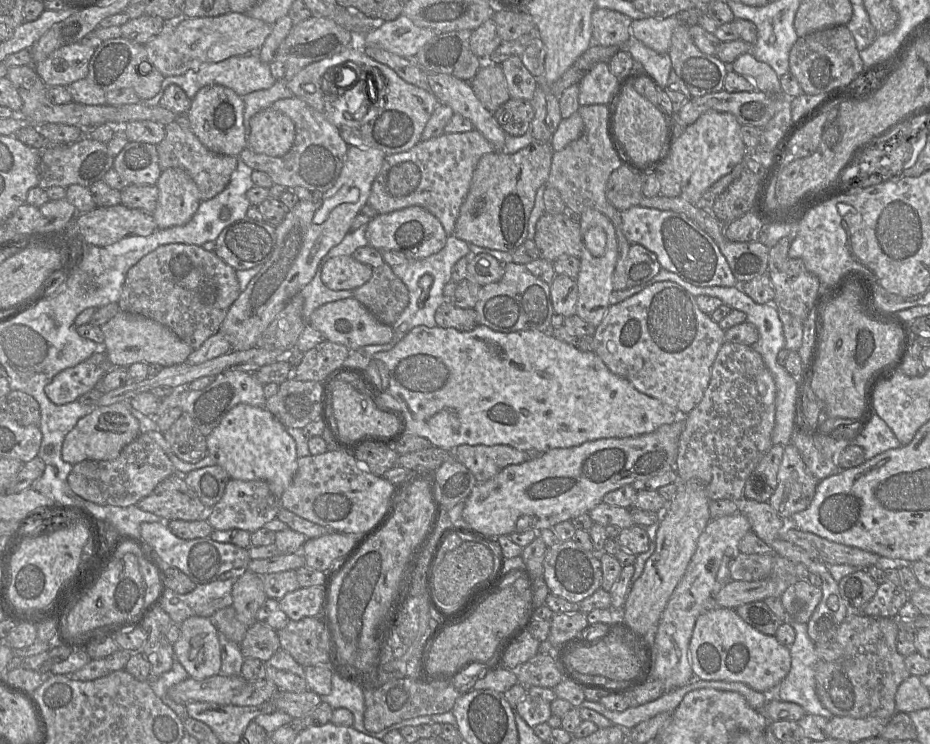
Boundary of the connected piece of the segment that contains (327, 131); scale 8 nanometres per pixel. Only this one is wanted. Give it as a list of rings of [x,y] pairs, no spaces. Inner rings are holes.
[[[293,96],[277,100],[271,106],[287,115],[295,125],[295,141],[292,148],[281,157],[272,157],[252,151],[248,146],[239,157],[253,170],[268,174],[274,184],[293,189],[303,187],[314,195],[321,195],[329,190],[339,178],[348,145],[342,139],[339,129],[300,98]]]

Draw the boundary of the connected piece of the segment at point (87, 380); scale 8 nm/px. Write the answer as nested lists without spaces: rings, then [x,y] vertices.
[[[105,351],[96,352],[78,365],[59,372],[44,392],[56,405],[76,401],[94,389],[112,366]]]

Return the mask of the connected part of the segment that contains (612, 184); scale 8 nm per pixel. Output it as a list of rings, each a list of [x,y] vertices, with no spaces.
[[[624,165],[614,170],[606,184],[606,197],[619,211],[639,205],[642,198],[642,177]]]

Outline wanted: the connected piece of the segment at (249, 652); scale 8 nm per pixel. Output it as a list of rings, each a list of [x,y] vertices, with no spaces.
[[[255,621],[248,627],[240,650],[245,658],[257,658],[264,662],[269,660],[279,649],[278,633],[268,625]]]

